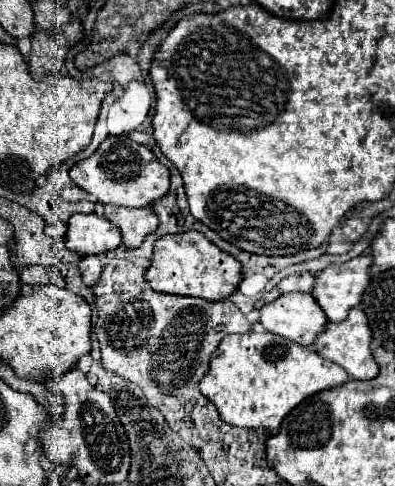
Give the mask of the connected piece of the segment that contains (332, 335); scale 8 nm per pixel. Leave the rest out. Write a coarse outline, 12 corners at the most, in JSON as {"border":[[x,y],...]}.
{"border":[[356,306],[310,348],[354,380],[378,376],[368,318]]}

